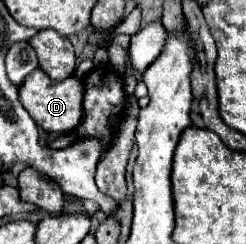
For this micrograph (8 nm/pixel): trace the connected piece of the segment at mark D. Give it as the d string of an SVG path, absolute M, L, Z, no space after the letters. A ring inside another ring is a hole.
M34 69L18 87L20 101L24 109L32 115L36 125L42 127L44 131L54 131L54 133L70 133L78 127L82 119L82 95L84 95L82 91L84 91L82 79L72 75L64 81L52 81L42 69Z

